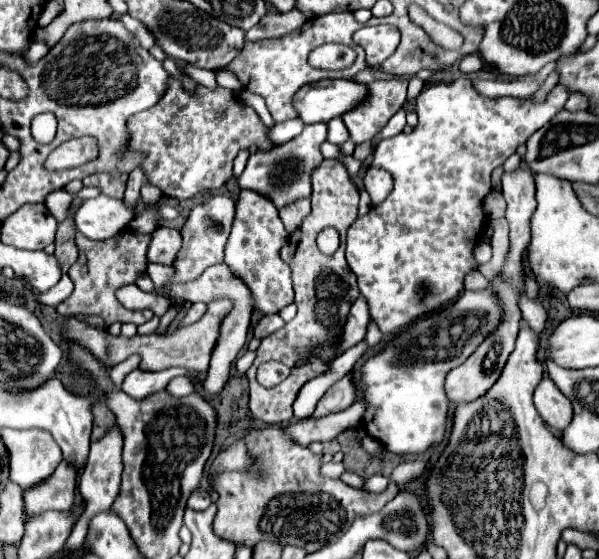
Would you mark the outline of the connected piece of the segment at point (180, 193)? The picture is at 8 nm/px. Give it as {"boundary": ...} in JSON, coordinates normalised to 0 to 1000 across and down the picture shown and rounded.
{"boundary":[[[294,140],[280,143],[277,165],[254,193],[214,211],[214,236],[214,265],[240,275],[234,290],[240,326],[297,361],[374,333],[387,315],[387,286],[401,265],[431,261],[431,268],[447,272],[461,261],[451,254],[447,225],[427,197],[404,186],[391,165],[371,154],[344,157],[337,150],[324,165],[314,165]]]}

